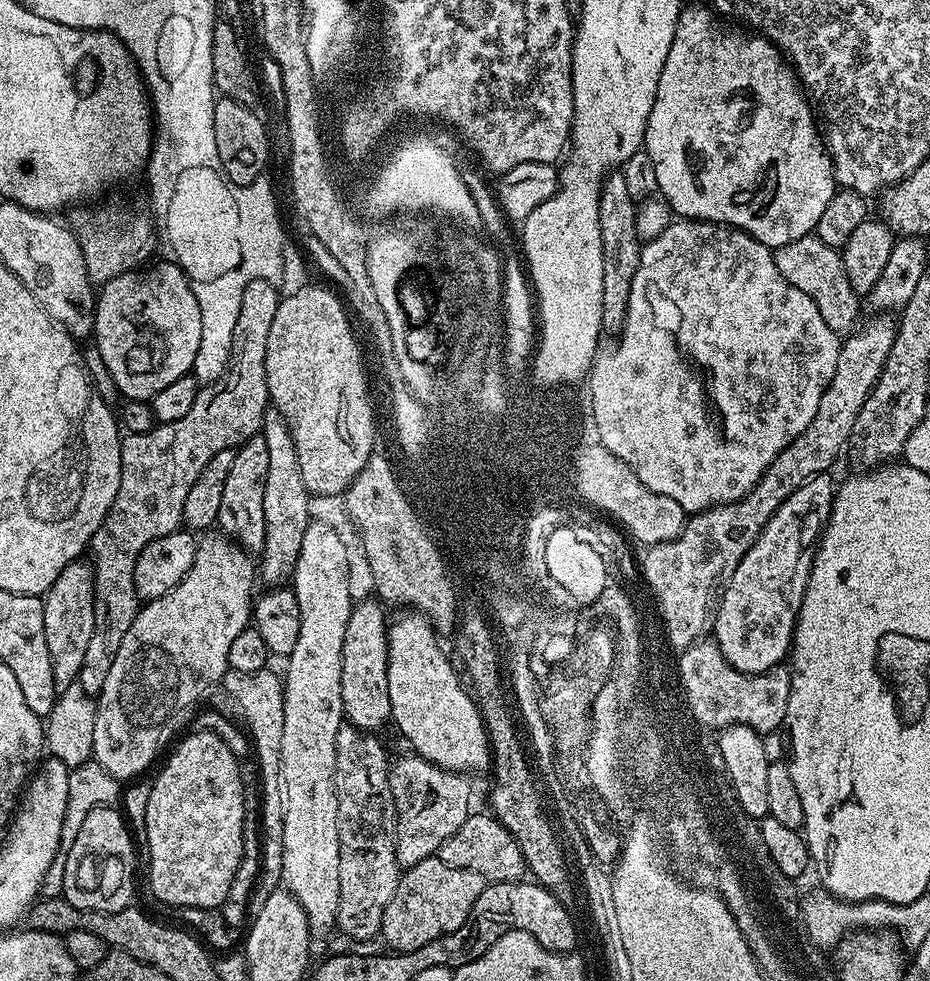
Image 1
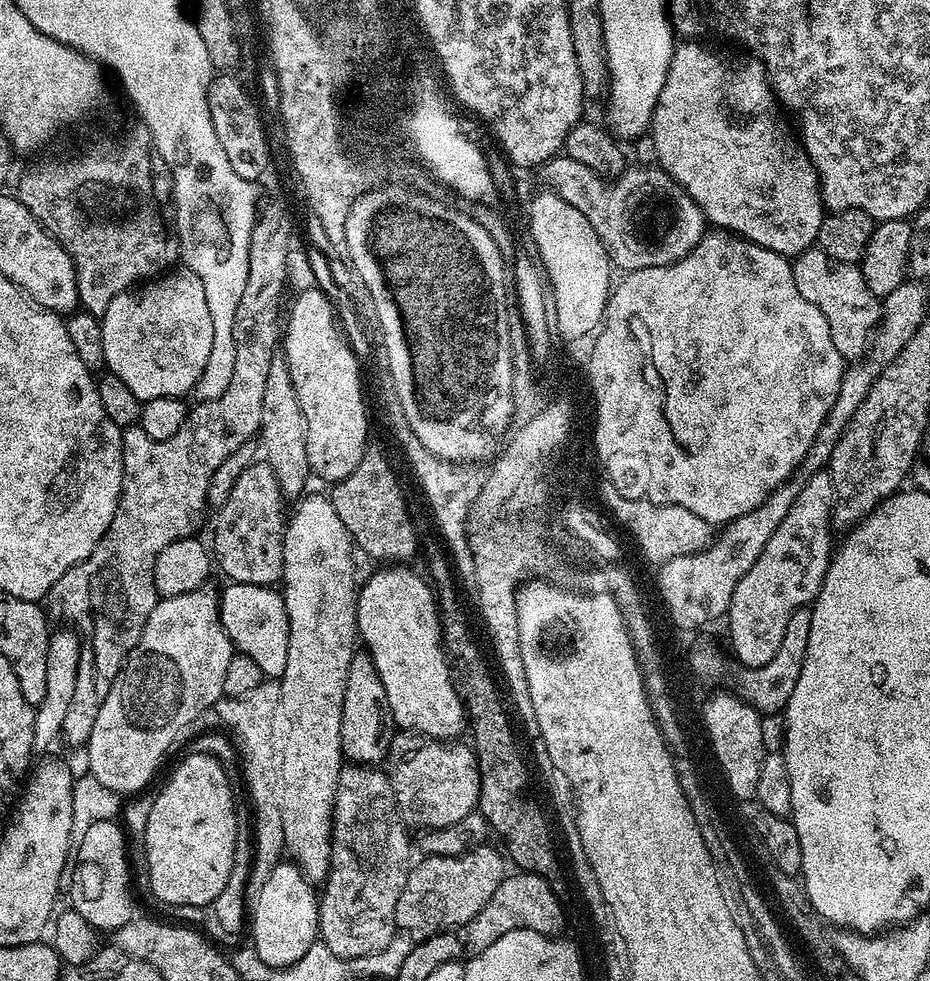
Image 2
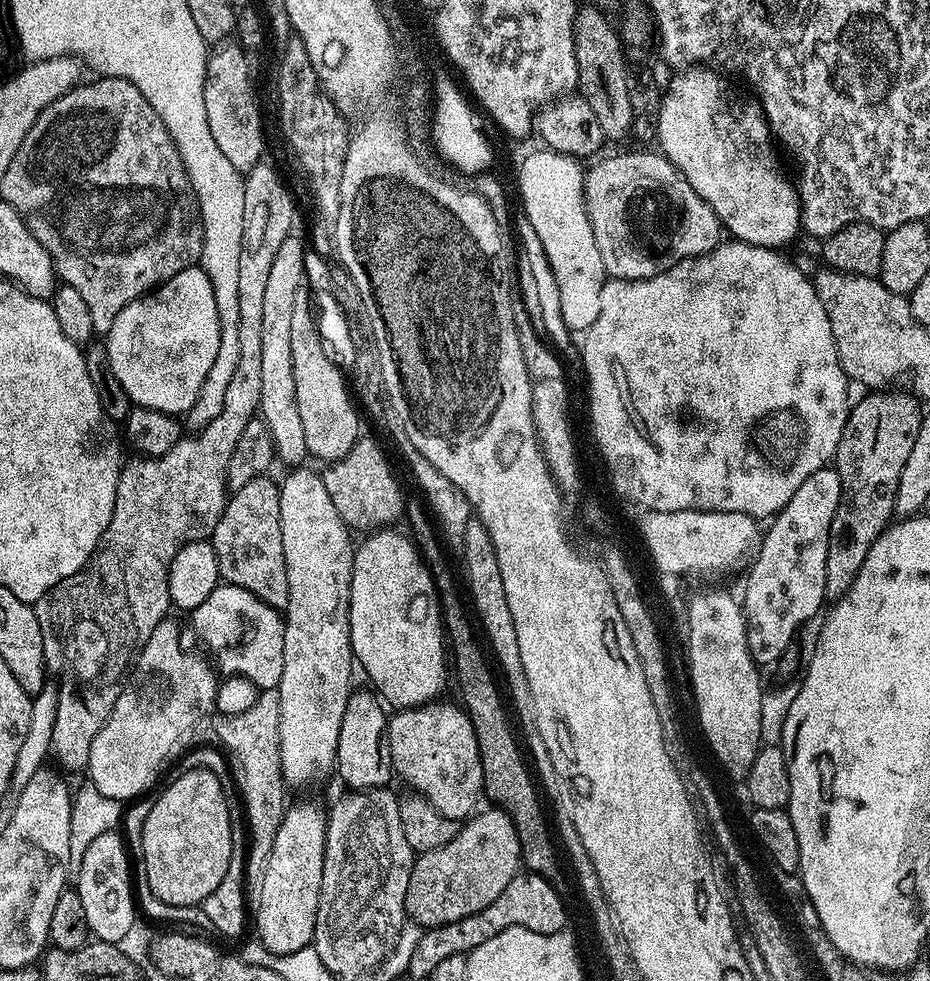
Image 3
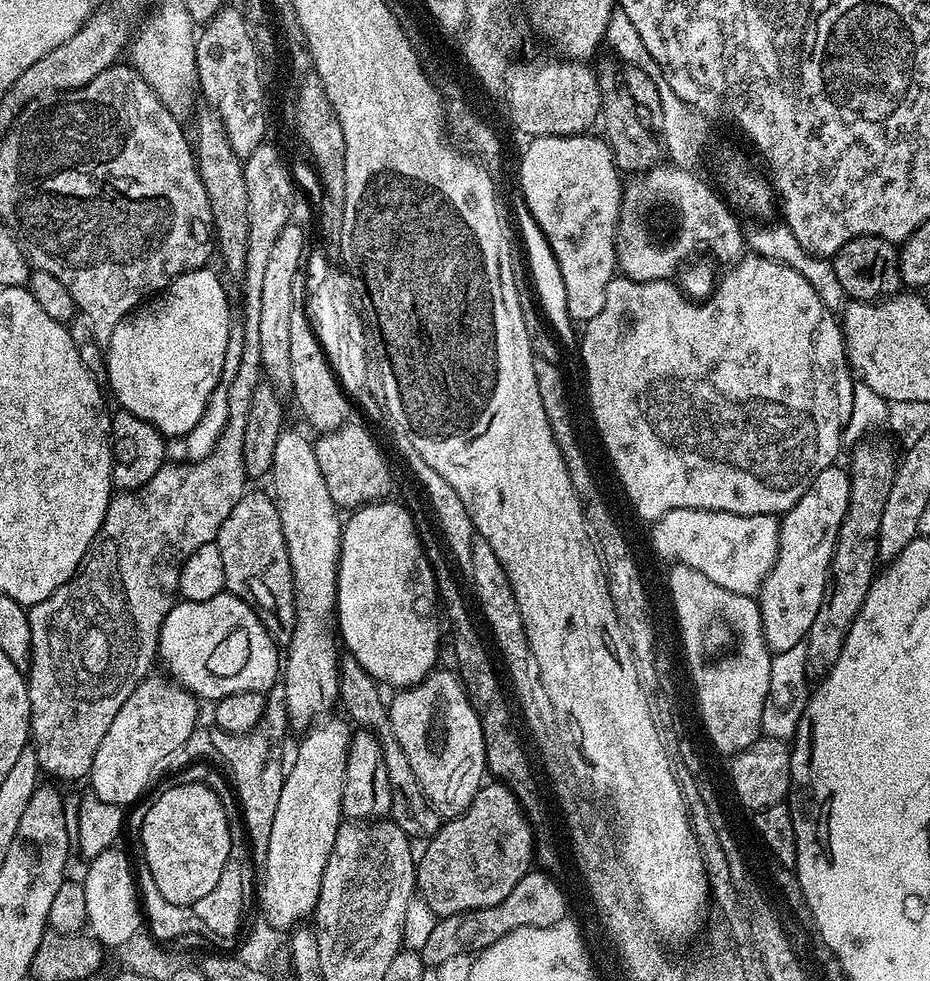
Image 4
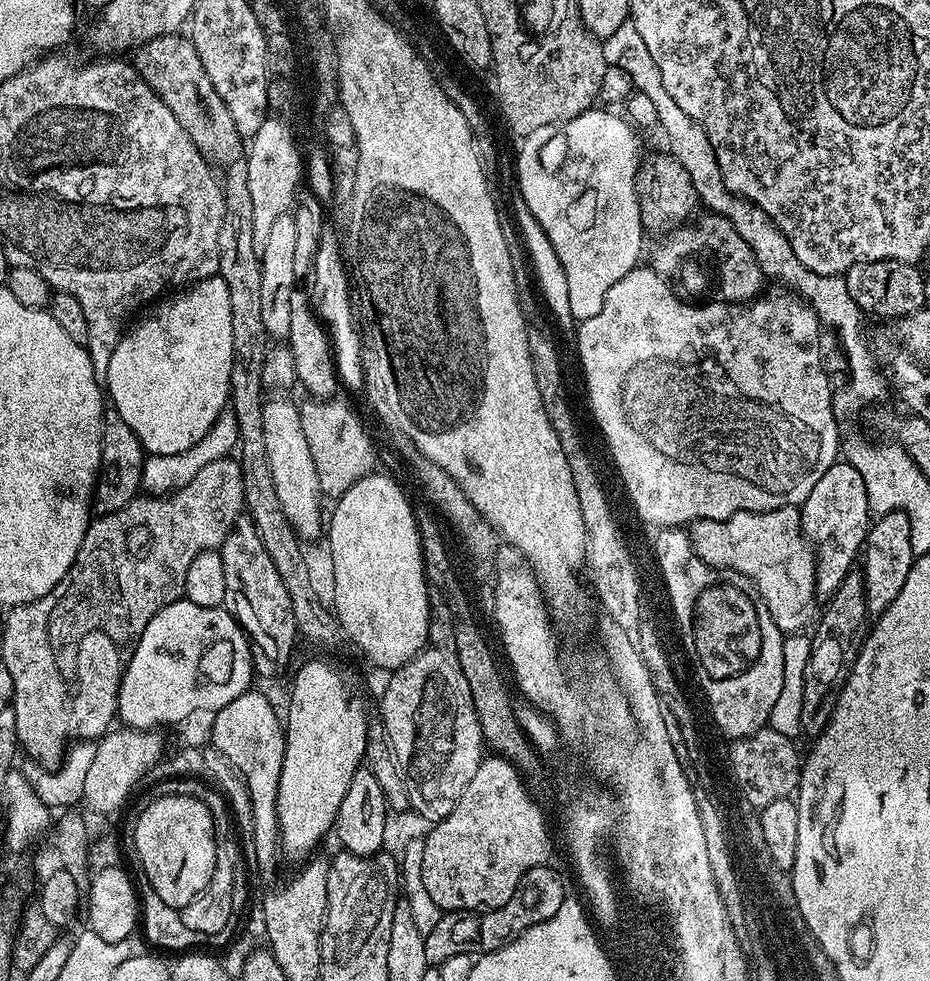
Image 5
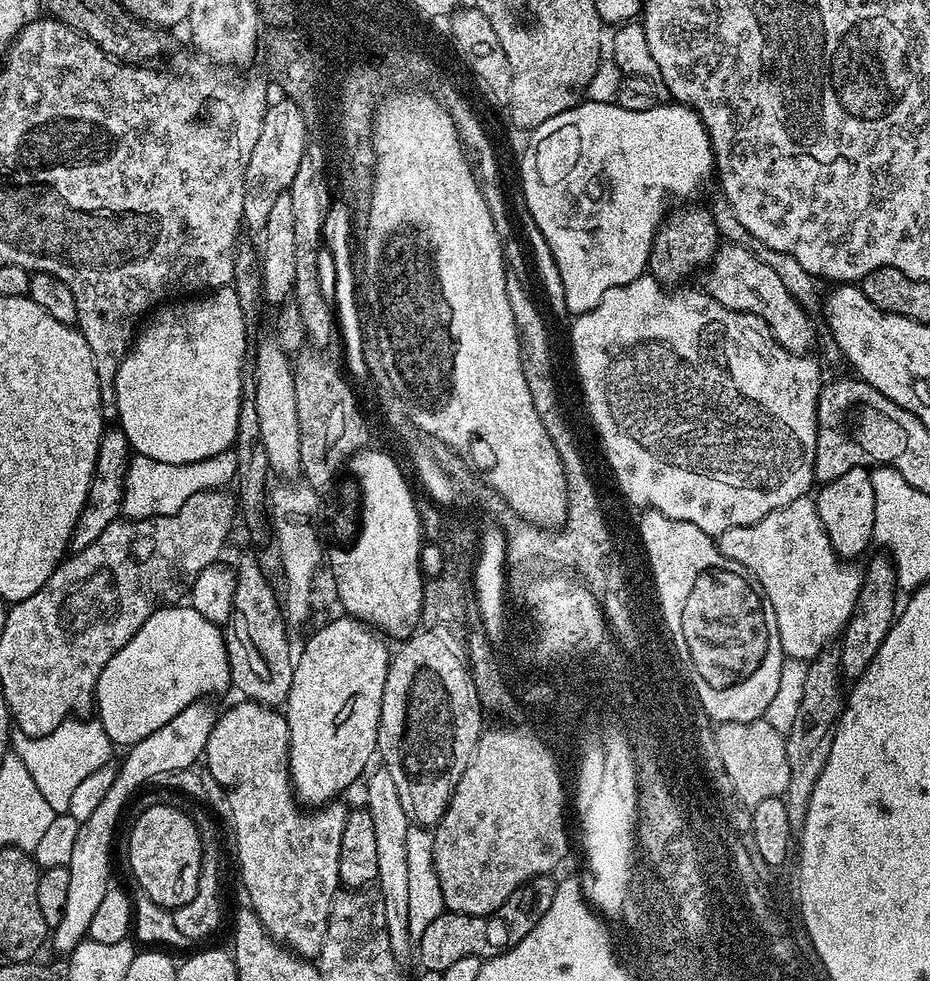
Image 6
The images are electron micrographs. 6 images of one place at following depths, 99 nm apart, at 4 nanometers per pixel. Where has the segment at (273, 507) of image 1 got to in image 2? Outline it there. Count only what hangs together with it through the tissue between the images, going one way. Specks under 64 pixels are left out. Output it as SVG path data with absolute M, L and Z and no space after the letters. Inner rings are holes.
M280 354L273 355L270 374L266 374L258 444L262 449L263 459L268 461L270 470L274 470L274 478L278 478L281 496L299 498L305 495L304 483L310 480L312 471L306 458L306 418L302 414L302 406L298 406L298 396L294 394L294 386L290 382L290 370Z

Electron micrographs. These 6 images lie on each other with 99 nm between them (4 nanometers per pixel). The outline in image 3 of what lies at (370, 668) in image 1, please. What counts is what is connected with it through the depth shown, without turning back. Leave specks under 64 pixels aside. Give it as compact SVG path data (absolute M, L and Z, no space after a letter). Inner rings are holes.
M353 691L346 702L346 714L342 714L342 726L338 730L335 775L352 790L367 790L391 785L394 780L392 755L388 745L388 717L385 705L375 691Z

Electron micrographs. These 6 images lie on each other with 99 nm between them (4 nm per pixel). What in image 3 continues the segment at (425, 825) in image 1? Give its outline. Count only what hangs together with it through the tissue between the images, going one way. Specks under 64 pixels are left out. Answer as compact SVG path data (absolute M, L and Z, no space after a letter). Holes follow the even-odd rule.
M440 703L393 711L388 717L388 745L395 775L401 776L409 789L425 796L436 812L460 822L473 815L484 791L478 738L459 703Z

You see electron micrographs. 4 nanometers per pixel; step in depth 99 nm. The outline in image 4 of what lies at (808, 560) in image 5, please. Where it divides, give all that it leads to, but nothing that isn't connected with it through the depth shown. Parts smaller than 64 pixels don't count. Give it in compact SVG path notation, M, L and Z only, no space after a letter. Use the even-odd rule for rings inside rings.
M679 508L662 514L652 525L652 548L667 562L685 564L698 574L706 574L710 582L718 582L718 586L726 586L734 594L755 597L760 591L766 574L774 566L778 554L778 538L780 537L780 521L776 516L754 514L730 514L714 510L694 510Z

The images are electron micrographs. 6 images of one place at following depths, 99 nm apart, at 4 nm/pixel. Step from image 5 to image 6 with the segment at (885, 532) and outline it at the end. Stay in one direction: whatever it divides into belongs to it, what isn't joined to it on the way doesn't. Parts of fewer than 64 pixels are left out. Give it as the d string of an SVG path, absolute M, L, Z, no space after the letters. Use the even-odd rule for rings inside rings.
M880 556L871 560L870 564L865 566L860 586L859 598L856 600L856 609L848 620L848 625L842 633L842 641L844 646L839 647L840 654L840 673L841 677L848 682L854 682L861 677L866 670L866 666L874 658L874 654L881 648L882 642L885 641L886 634L892 628L892 624L898 614L898 603L896 604L896 592L898 593L898 585L896 583L895 565L889 557Z

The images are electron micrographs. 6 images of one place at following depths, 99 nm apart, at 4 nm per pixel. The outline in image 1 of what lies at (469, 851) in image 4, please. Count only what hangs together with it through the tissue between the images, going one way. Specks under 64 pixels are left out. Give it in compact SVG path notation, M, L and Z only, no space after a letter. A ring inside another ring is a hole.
M439 855L426 858L403 869L394 898L390 898L382 914L379 935L384 936L393 953L418 950L426 946L426 942L434 942L434 938L442 938L458 930L458 926L466 922L470 910L474 910L474 902L478 902L478 894L482 894L485 887L484 876L474 874L474 870L446 866Z

